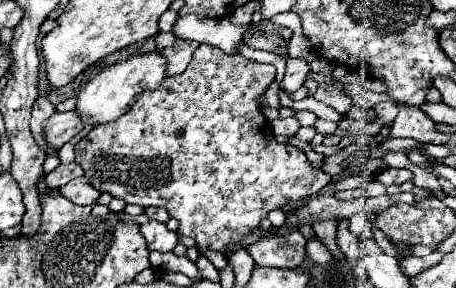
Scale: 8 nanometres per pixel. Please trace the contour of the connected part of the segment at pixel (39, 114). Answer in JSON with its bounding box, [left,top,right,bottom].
[31,97,59,155]

